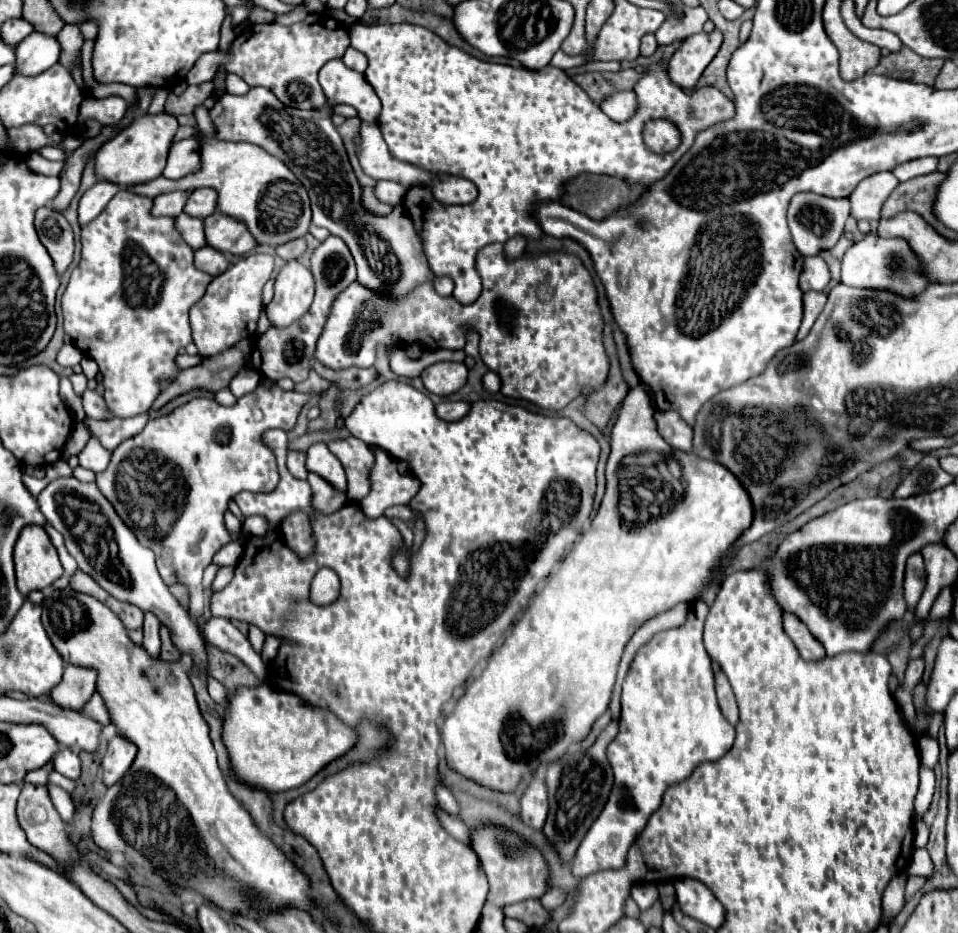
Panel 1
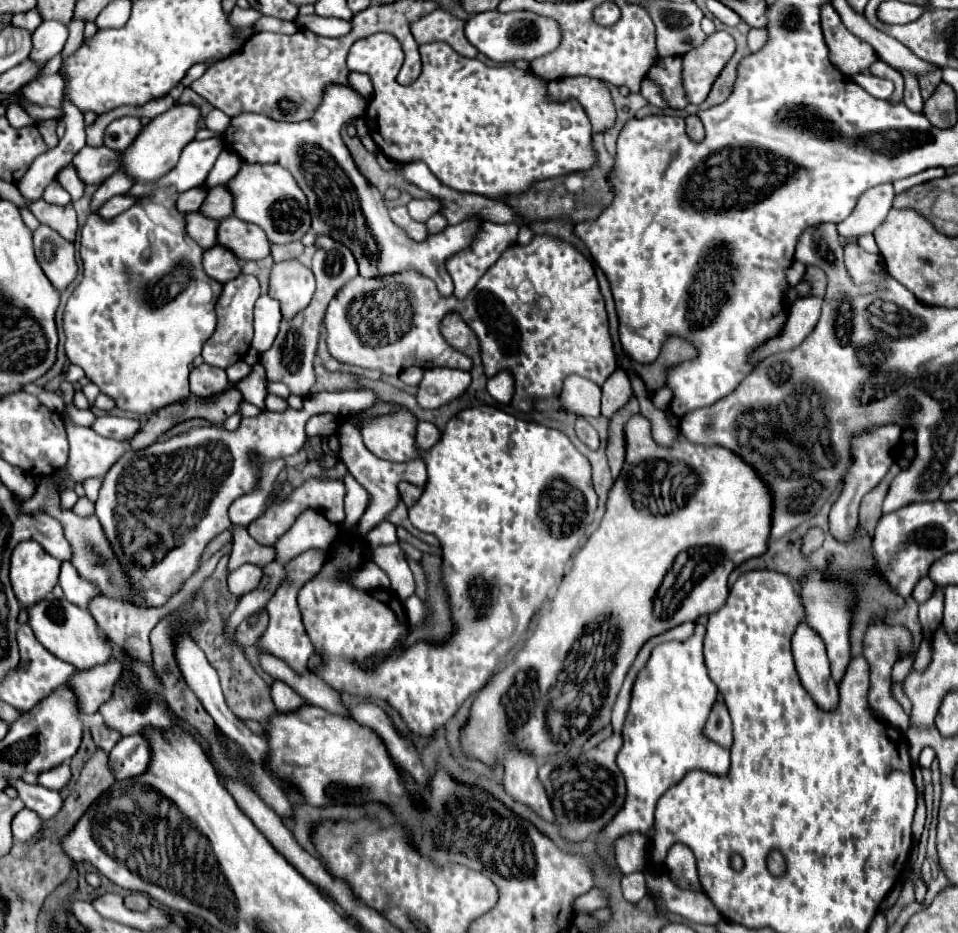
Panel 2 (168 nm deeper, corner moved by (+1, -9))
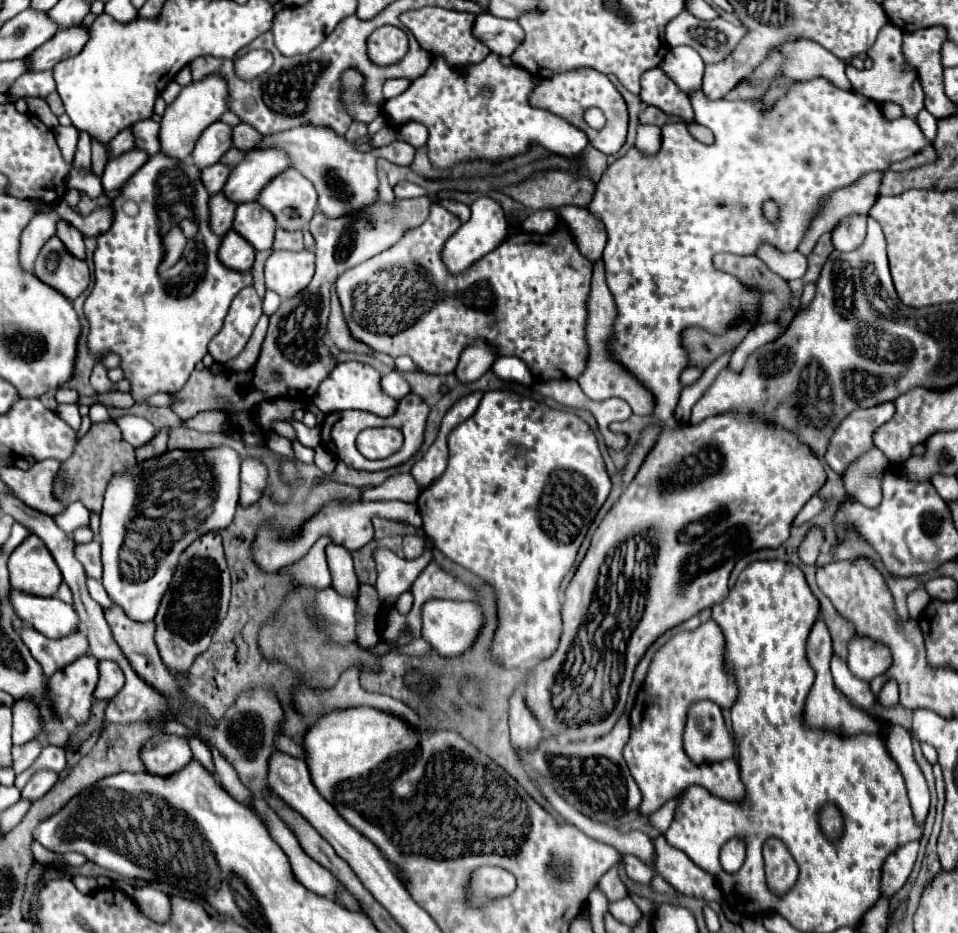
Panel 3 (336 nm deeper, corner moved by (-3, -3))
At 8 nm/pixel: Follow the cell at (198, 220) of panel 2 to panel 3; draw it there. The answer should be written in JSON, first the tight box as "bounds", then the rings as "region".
{"bounds":[208,193,236,237],"region":[[[218,193],[218,195],[210,197],[208,205],[210,205],[210,227],[212,227],[212,233],[222,237],[232,227],[236,203],[228,201],[222,193]]]}

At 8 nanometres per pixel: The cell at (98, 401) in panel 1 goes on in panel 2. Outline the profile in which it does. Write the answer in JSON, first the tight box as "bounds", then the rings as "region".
{"bounds":[92,415,140,441],"region":[[[102,415],[96,419],[92,429],[102,437],[110,437],[110,439],[118,439],[118,441],[130,441],[136,435],[136,431],[140,429],[140,423],[136,419],[128,419],[128,417]]]}

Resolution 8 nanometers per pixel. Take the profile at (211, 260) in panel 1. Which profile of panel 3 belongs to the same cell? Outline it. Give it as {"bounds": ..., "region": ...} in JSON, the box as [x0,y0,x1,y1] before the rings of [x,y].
{"bounds":[218,231,256,273],"region":[[[228,231],[228,235],[222,237],[218,259],[220,259],[220,263],[224,263],[224,267],[244,273],[244,271],[252,269],[254,253],[256,251],[248,241],[240,239],[240,235],[236,231]]]}

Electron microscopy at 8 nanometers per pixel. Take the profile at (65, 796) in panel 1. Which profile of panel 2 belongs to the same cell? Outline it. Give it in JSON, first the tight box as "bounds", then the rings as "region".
{"bounds":[8,779,62,819],"region":[[[8,779],[8,785],[18,791],[18,797],[24,801],[28,809],[32,809],[36,815],[48,819],[50,815],[56,815],[56,809],[62,805],[62,797],[58,791],[40,787],[40,785],[28,785],[22,779]]]}

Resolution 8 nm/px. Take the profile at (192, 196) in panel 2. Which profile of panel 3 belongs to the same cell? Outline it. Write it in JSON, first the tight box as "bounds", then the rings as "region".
{"bounds":[200,163,230,195],"region":[[[216,163],[212,167],[202,169],[202,175],[200,177],[202,177],[204,187],[208,187],[208,193],[210,195],[216,195],[216,191],[222,191],[228,175],[230,175],[230,167],[226,167],[222,163]]]}

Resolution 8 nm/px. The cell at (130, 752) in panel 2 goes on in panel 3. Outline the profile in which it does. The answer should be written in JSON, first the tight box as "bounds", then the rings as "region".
{"bounds":[140,733,192,777],"region":[[[160,733],[156,735],[156,739],[144,743],[144,751],[140,751],[140,759],[144,759],[144,767],[148,773],[164,777],[188,765],[192,761],[192,751],[184,737]]]}

